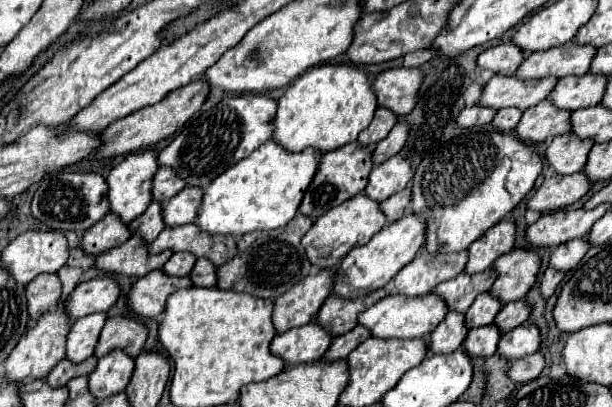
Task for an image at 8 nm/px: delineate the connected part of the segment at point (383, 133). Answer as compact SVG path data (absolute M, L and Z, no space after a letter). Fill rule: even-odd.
M379 107L375 111L375 117L371 121L371 125L361 131L359 135L359 143L361 145L373 145L373 143L379 143L381 139L387 137L387 133L393 129L393 125L397 123L397 115L385 107Z

